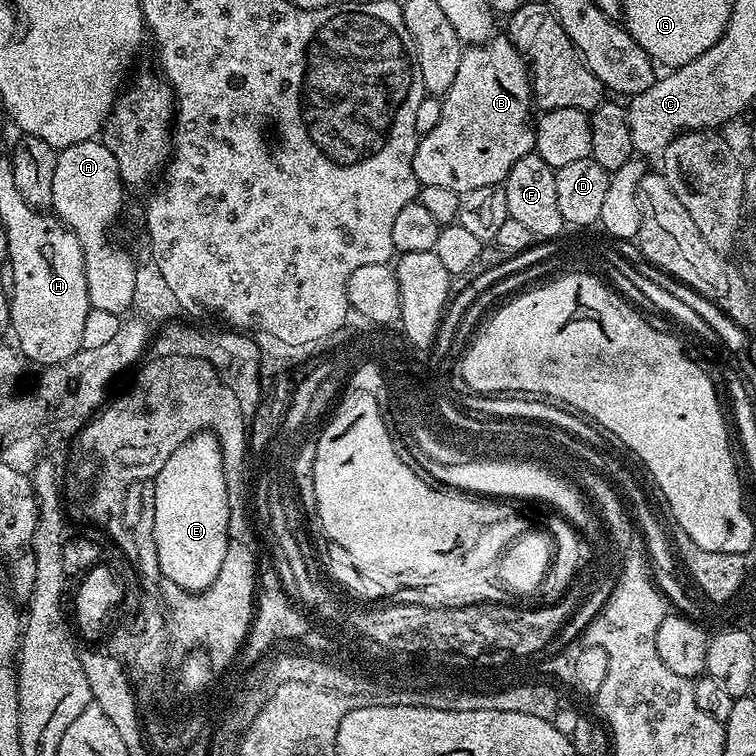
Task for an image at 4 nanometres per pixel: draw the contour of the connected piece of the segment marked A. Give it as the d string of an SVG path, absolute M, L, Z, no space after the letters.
M103 139L74 142L74 146L66 146L57 151L51 211L76 235L82 246L89 305L98 310L110 310L110 314L118 317L123 317L131 309L137 266L133 253L123 252L118 245L112 244L111 238L108 237L112 223L119 218L120 211L124 208L124 191L126 191L126 185L120 178L118 162L114 162L114 154L106 150Z

